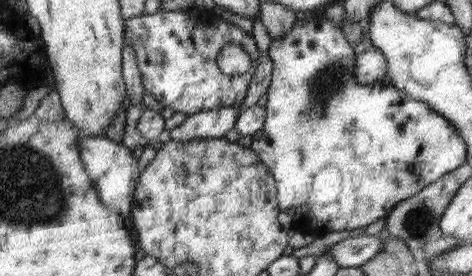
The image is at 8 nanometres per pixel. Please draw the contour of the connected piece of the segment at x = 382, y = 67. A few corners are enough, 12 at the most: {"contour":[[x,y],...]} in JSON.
{"contour":[[374,46],[357,50],[359,84],[386,82],[387,60]]}

